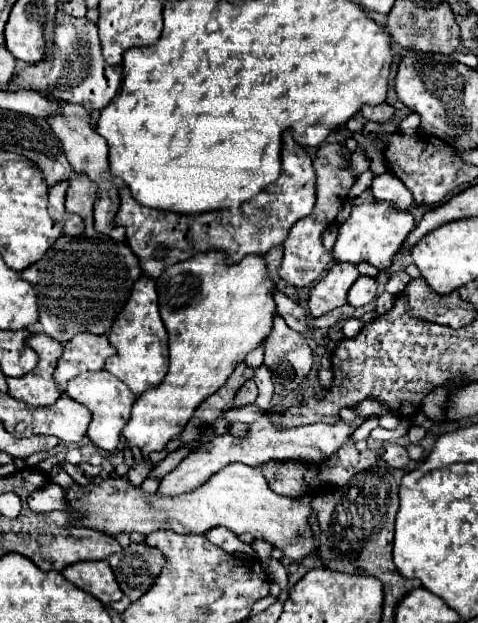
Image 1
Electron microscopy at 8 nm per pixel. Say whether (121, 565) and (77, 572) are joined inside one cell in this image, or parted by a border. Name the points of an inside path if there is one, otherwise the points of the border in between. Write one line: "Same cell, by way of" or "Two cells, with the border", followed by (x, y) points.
Two cells, with the border (108, 560), (108, 563), (110, 564), (112, 571), (114, 572), (116, 581), (118, 582), (120, 589), (122, 590), (123, 596)

